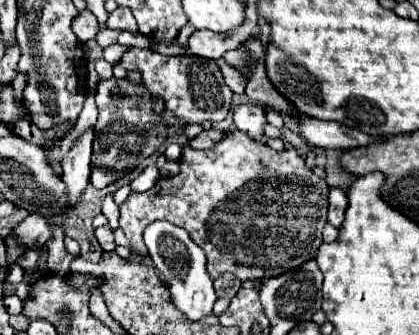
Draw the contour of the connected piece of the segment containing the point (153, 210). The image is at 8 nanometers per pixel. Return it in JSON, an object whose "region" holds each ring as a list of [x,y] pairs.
{"region":[[[233,130],[233,132],[227,132],[225,138],[223,138],[219,144],[215,144],[211,150],[189,150],[189,144],[183,146],[183,154],[181,154],[181,158],[179,158],[179,166],[181,166],[181,170],[179,170],[177,176],[157,180],[157,182],[153,184],[153,188],[149,188],[147,192],[131,192],[131,194],[127,196],[127,200],[119,206],[119,212],[121,212],[121,216],[119,216],[119,228],[125,232],[127,240],[131,242],[131,250],[133,250],[139,258],[143,258],[143,246],[145,246],[145,244],[143,244],[143,230],[145,230],[145,226],[149,226],[149,222],[155,222],[155,220],[169,221],[172,224],[181,226],[181,228],[185,228],[185,230],[189,232],[191,240],[193,240],[195,244],[199,244],[199,246],[205,250],[205,254],[207,254],[207,270],[209,270],[211,278],[217,278],[217,276],[221,276],[221,274],[225,274],[225,272],[231,272],[231,274],[235,274],[241,282],[243,282],[243,280],[253,280],[253,278],[267,280],[267,278],[279,276],[279,274],[283,274],[283,272],[287,272],[287,270],[299,268],[305,260],[315,258],[317,248],[319,248],[319,244],[321,244],[323,226],[327,224],[327,192],[329,192],[329,186],[327,186],[327,182],[325,182],[321,176],[317,176],[315,172],[311,172],[311,170],[305,166],[305,160],[297,154],[295,148],[287,148],[287,150],[283,150],[283,152],[275,152],[275,150],[269,148],[267,144],[261,144],[261,142],[249,138],[247,134],[241,134],[239,130]]]}

